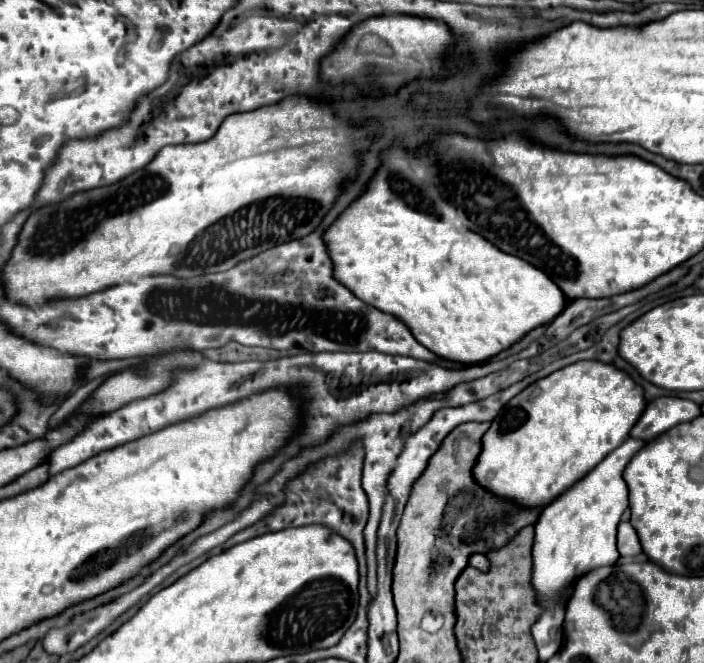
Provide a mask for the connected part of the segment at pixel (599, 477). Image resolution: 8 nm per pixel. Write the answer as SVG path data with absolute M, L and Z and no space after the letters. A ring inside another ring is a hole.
M628 438L622 446L612 450L588 476L580 478L574 486L562 492L556 500L552 500L544 514L540 514L536 522L536 540L534 540L534 572L532 582L536 582L536 590L544 594L544 598L552 598L552 594L560 594L568 582L578 580L586 572L616 564L616 528L622 512L628 508L628 488L622 478L622 472L630 458L644 446L646 442L638 438Z

